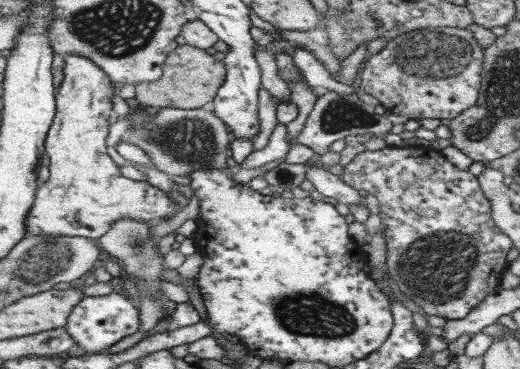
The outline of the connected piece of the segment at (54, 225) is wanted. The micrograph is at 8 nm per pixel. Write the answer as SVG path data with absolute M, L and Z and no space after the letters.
M67 55L64 57L64 61L64 79L58 89L57 95L58 114L55 115L51 132L46 142L46 154L50 158L50 177L45 183L39 184L34 208L30 212L30 217L27 218L26 237L37 237L37 235L71 235L71 237L85 237L97 241L121 218L133 218L151 223L157 223L161 221L161 219L164 219L164 217L170 219L175 212L179 212L174 198L171 198L162 188L155 187L155 185L151 185L151 183L147 181L133 181L133 179L129 179L129 177L123 177L119 165L117 165L117 163L111 159L111 155L107 153L107 137L109 137L109 125L111 125L109 123L109 117L111 117L113 112L113 94L117 92L118 85L113 83L110 76L107 75L106 71L103 71L102 67L99 67L93 59L87 59L85 55Z

